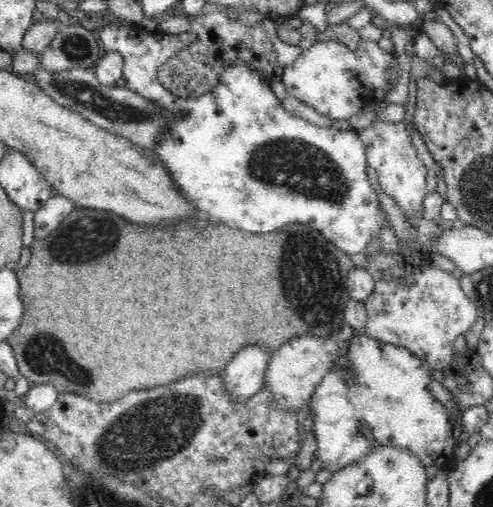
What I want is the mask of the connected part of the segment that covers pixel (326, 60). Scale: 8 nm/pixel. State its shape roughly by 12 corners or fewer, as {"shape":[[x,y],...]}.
{"shape":[[312,41],[281,81],[334,121],[398,82],[376,41]]}

